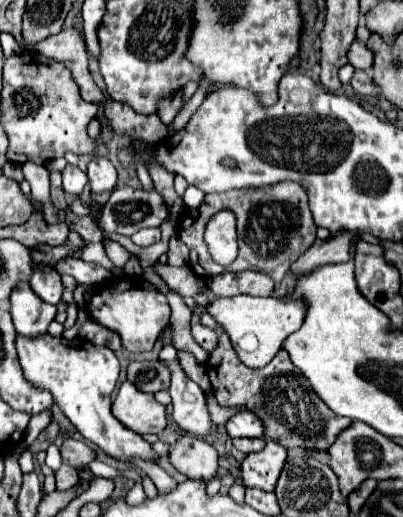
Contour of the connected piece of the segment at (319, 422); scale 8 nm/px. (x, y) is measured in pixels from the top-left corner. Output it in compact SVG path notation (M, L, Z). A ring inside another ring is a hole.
M220 334L220 342L216 350L210 354L206 362L206 370L210 376L212 392L220 406L236 408L244 406L254 412L264 426L264 440L274 440L282 444L286 450L328 450L340 432L352 426L350 418L340 418L312 394L308 380L296 370L288 358L286 350L280 350L274 360L260 370L248 370L232 350L232 344L224 334Z

